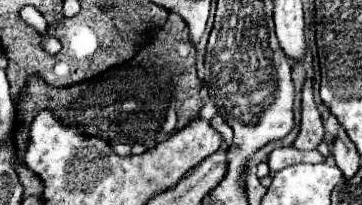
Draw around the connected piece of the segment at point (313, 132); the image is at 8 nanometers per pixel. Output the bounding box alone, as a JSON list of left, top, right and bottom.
[294,80,324,150]

